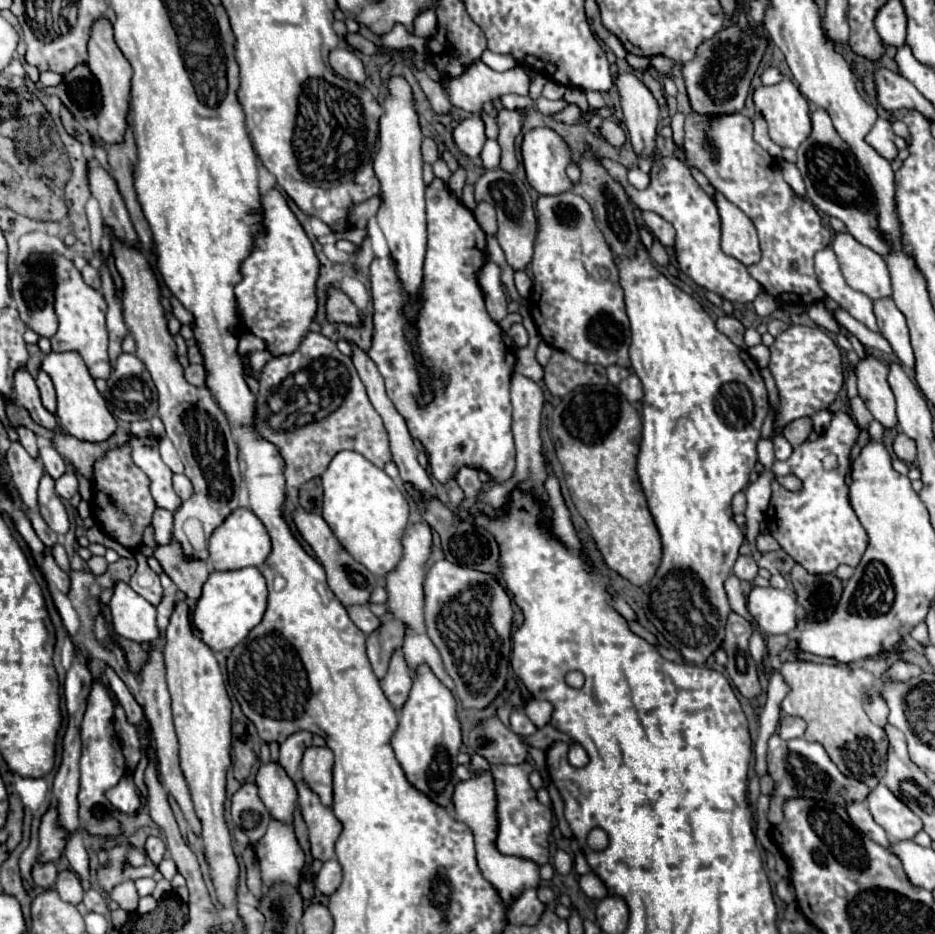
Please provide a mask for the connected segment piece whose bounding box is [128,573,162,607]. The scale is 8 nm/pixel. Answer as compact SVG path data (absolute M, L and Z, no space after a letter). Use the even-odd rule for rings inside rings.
M154 573L154 579L130 579L128 585L154 607L162 601L162 585L156 573Z

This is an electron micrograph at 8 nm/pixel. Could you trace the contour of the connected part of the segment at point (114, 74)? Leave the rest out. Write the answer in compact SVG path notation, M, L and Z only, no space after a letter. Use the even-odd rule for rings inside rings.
M102 17L98 19L98 23L94 23L94 31L90 35L88 41L88 61L86 65L90 67L92 75L96 77L98 85L100 85L100 95L102 95L102 107L96 113L96 121L98 121L98 135L106 145L112 143L122 143L124 141L124 133L128 129L126 117L128 117L128 109L130 109L130 63L126 63L126 57L122 55L122 51L118 51L118 45L114 43L114 33L112 33L112 23Z

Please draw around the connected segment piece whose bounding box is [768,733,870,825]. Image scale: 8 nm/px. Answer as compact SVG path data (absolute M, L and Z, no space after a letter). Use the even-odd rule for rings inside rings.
M774 733L768 739L768 773L776 783L772 801L770 801L770 811L768 811L768 821L772 825L782 821L782 803L790 797L812 797L812 799L826 799L830 803L850 803L850 801L864 801L868 795L868 787L856 779L844 777L838 767L830 761L828 753L820 743L810 743L806 739L790 739L784 741L778 733Z

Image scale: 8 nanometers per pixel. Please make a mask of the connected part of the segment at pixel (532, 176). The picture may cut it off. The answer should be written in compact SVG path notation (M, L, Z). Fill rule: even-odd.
M544 127L528 131L523 137L521 156L526 179L540 195L560 195L572 187L566 175L566 167L572 161L572 155L570 155L568 145L562 141L562 137L556 131L544 129Z

